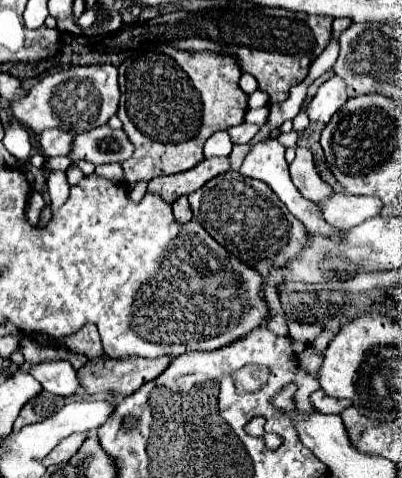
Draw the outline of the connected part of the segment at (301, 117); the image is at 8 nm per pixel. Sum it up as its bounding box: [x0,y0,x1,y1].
[293,100,311,132]

